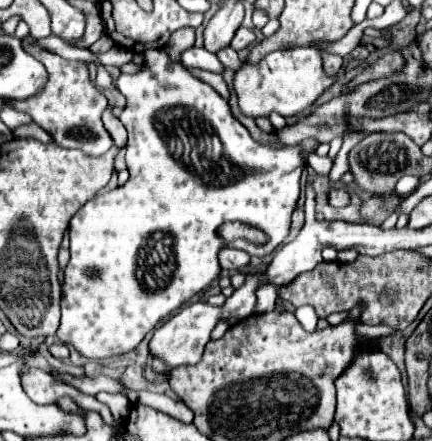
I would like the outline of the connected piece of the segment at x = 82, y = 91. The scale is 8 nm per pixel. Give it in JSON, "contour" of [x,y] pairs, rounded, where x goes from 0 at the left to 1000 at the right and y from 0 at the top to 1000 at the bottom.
{"contour":[[[49,98],[53,111],[81,129],[86,138],[95,138],[109,152],[113,179],[104,188],[104,197],[90,211],[53,224],[53,234],[63,238],[63,247],[46,243],[46,254],[72,261],[72,270],[100,288],[132,329],[155,333],[155,338],[188,338],[201,351],[238,351],[243,342],[252,342],[262,333],[262,315],[248,302],[248,293],[234,279],[234,256],[248,243],[248,224],[243,215],[211,188],[206,179],[206,152],[192,138],[155,138],[81,98]]]}

